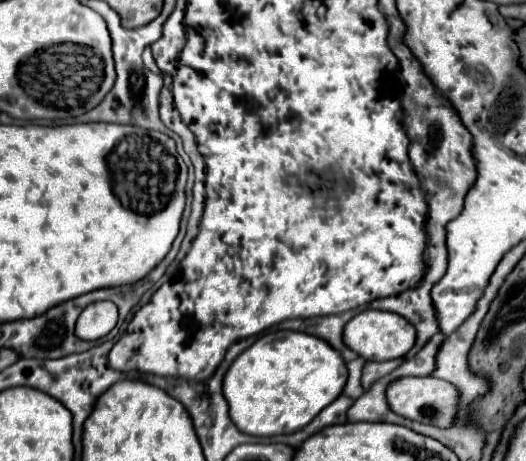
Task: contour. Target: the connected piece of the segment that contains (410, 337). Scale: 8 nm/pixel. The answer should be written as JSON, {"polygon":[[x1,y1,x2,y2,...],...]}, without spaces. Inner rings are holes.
{"polygon":[[366,309,344,327,344,343,366,361,388,361,404,357,412,349,412,341,416,341,416,329,412,329,412,325,408,325,408,321,404,321,404,317,398,313]]}

